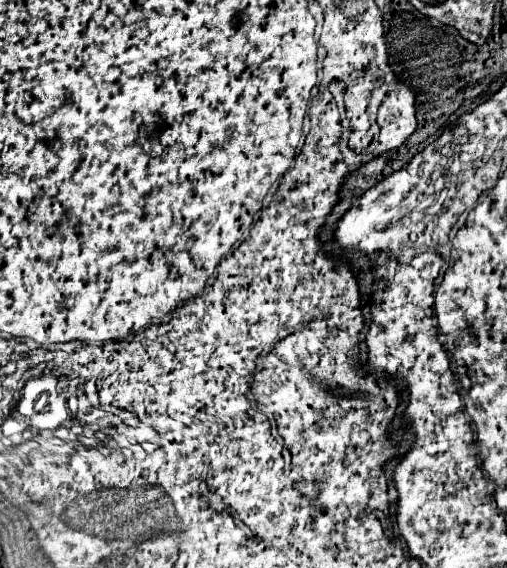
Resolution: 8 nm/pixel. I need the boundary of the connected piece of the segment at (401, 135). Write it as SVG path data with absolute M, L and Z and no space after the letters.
M404 85L404 89L392 91L382 101L378 109L378 125L380 125L380 149L388 153L400 147L416 129L415 107L416 91Z

